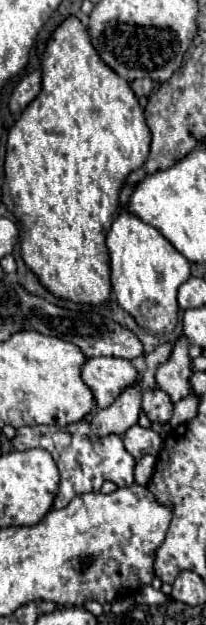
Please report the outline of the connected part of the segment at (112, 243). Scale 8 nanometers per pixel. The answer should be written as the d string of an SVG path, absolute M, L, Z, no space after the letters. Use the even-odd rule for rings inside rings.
M121 209L107 233L107 249L111 257L111 285L117 303L133 315L147 333L163 337L177 323L177 289L187 281L189 261L151 225Z

